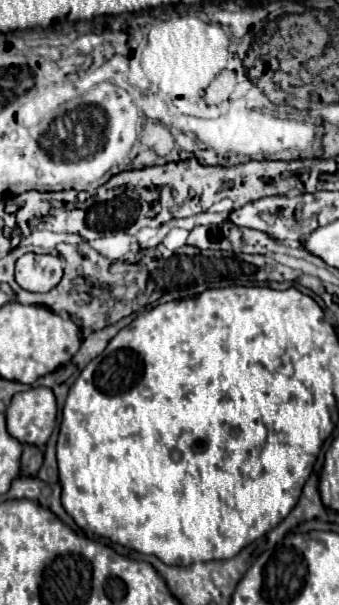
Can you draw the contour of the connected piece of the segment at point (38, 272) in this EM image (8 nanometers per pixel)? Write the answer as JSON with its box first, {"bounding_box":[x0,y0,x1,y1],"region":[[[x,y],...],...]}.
{"bounding_box":[16,254,62,292],"region":[[[24,254],[16,260],[16,282],[28,292],[52,290],[62,274],[62,262],[54,254]]]}

